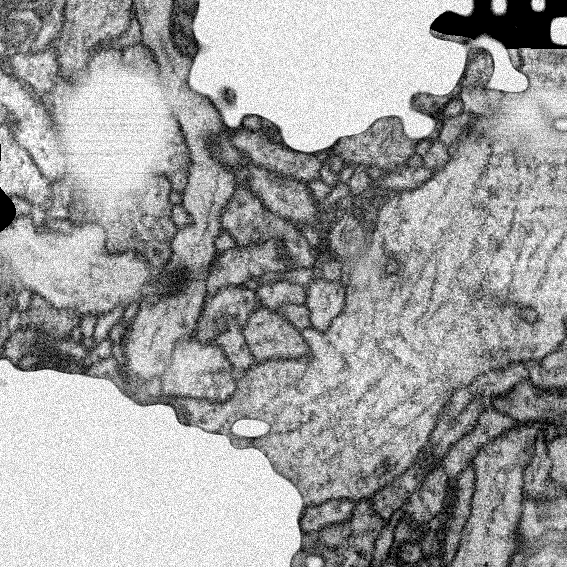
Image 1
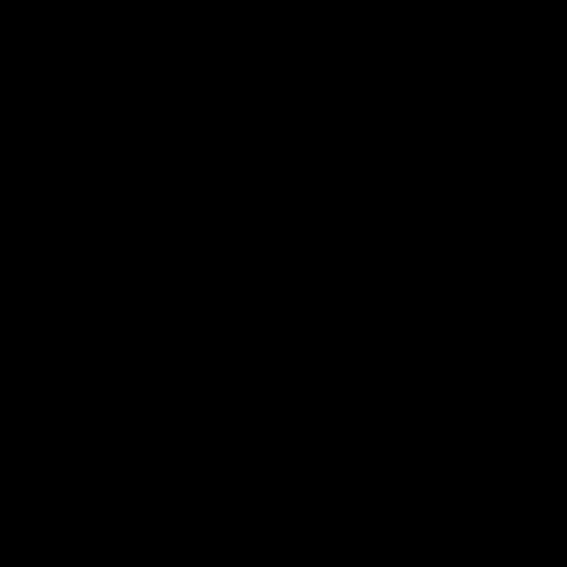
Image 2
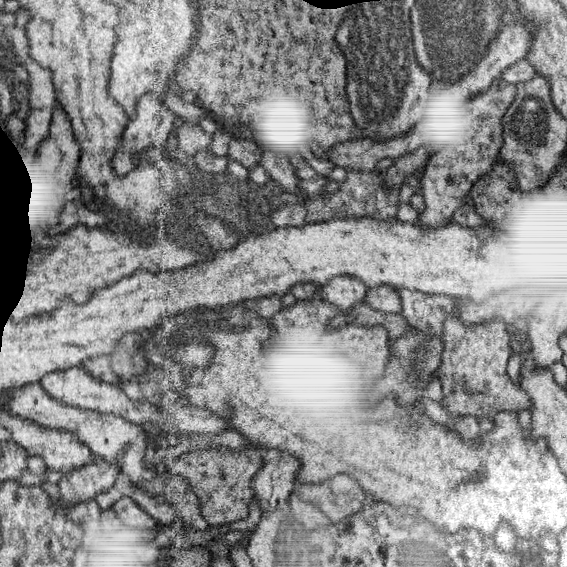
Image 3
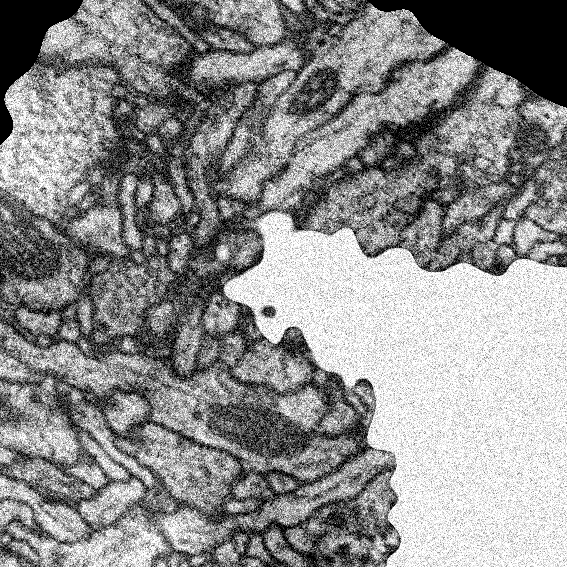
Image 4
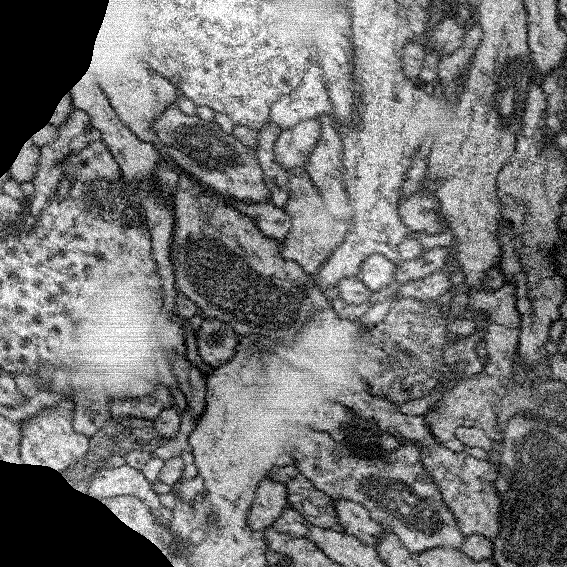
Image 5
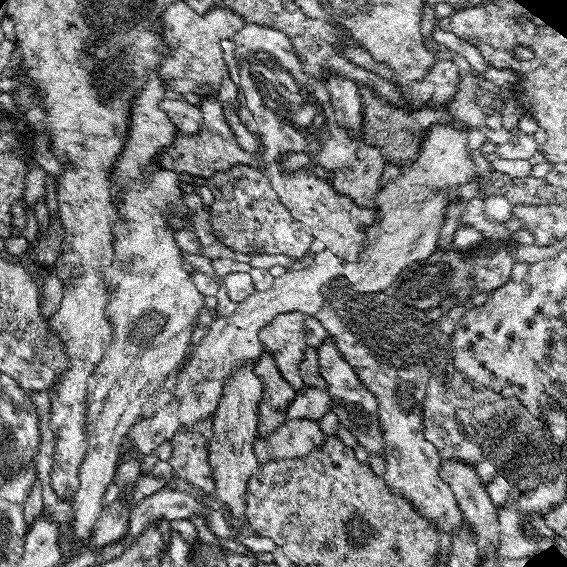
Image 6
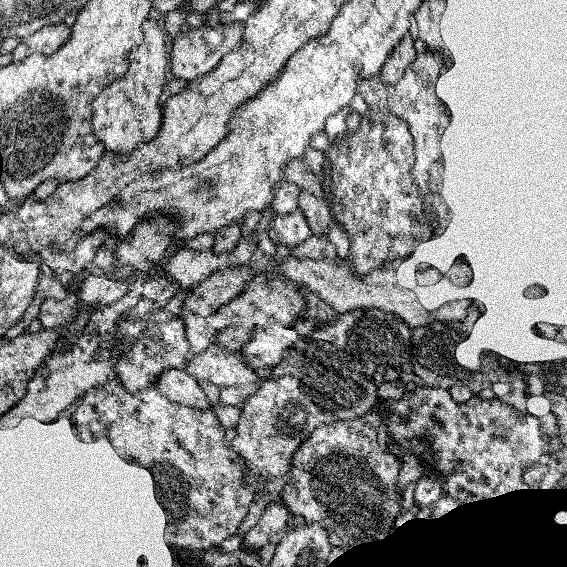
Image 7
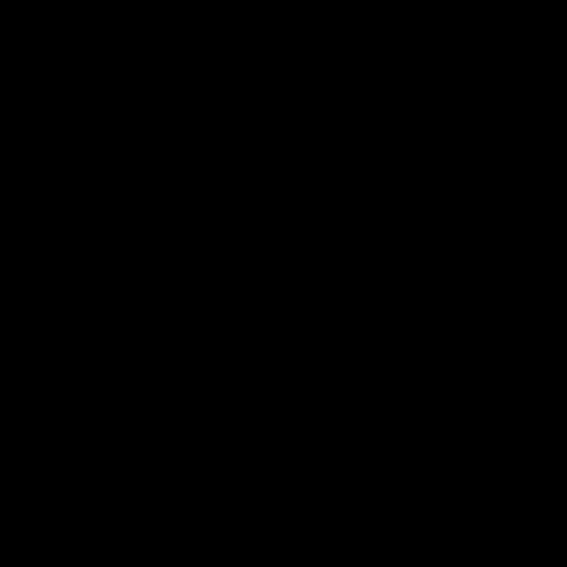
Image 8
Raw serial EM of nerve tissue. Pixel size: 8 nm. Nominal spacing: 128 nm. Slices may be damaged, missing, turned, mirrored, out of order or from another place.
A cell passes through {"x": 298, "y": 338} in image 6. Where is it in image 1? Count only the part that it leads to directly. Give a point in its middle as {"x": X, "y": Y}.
{"x": 270, "y": 335}

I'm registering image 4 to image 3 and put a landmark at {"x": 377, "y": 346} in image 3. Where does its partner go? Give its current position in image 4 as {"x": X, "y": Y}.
{"x": 241, "y": 381}

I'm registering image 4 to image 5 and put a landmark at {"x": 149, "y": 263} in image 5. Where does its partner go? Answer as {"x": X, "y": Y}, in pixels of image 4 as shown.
{"x": 354, "y": 498}

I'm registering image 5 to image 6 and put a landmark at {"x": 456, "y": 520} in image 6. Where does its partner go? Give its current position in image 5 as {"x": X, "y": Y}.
{"x": 113, "y": 91}

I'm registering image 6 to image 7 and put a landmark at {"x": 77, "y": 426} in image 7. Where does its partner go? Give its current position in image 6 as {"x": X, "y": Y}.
{"x": 281, "y": 547}

